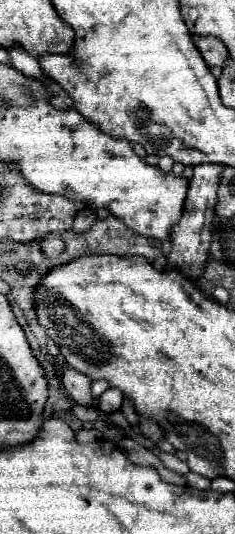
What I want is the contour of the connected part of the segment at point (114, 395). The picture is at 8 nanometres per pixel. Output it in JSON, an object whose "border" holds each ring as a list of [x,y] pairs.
{"border":[[[109,388],[99,398],[99,410],[105,412],[105,414],[111,414],[111,412],[115,412],[115,410],[121,408],[121,402],[123,402],[123,394],[119,390]]]}

